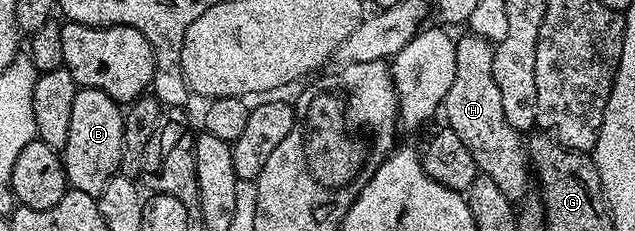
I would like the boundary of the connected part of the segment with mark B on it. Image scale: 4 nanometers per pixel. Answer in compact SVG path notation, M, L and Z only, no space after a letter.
M90 87L77 90L75 102L71 105L71 129L67 129L67 145L63 148L65 177L72 190L82 191L94 197L103 193L103 185L107 185L107 181L111 181L111 177L118 174L121 165L124 128L125 117L122 108L111 97L107 97L107 93Z

